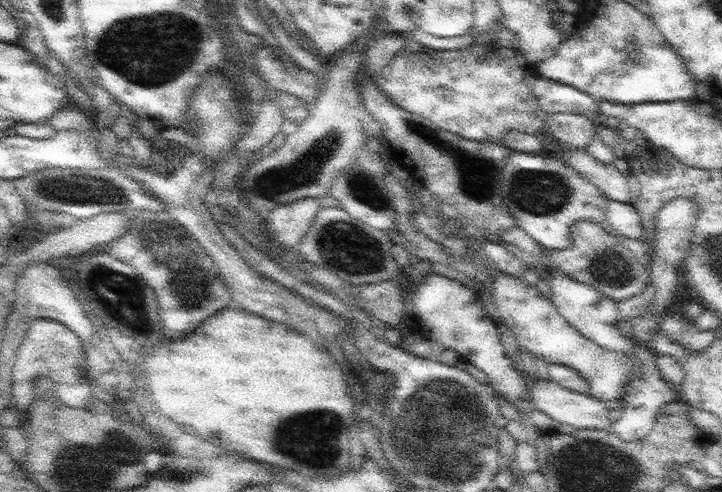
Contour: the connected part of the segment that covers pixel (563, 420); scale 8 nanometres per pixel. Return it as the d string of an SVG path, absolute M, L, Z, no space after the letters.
M538 378L529 388L529 395L534 408L546 413L548 417L557 421L558 425L571 425L575 429L612 429L615 415L605 408L604 402L594 398L591 394L574 392L550 378Z

